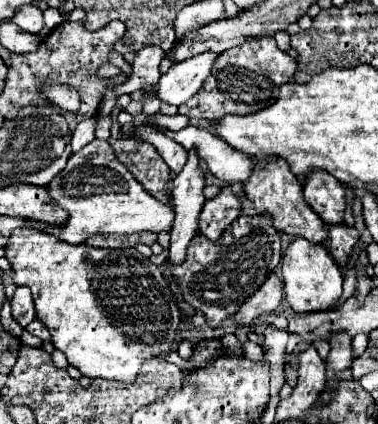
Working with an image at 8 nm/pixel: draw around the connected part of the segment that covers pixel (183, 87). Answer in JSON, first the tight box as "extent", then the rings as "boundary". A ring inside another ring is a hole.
{"extent":[157,53,217,105],"boundary":[[[203,53],[187,61],[175,63],[157,83],[157,97],[169,105],[181,105],[191,99],[211,73],[217,55]]]}

